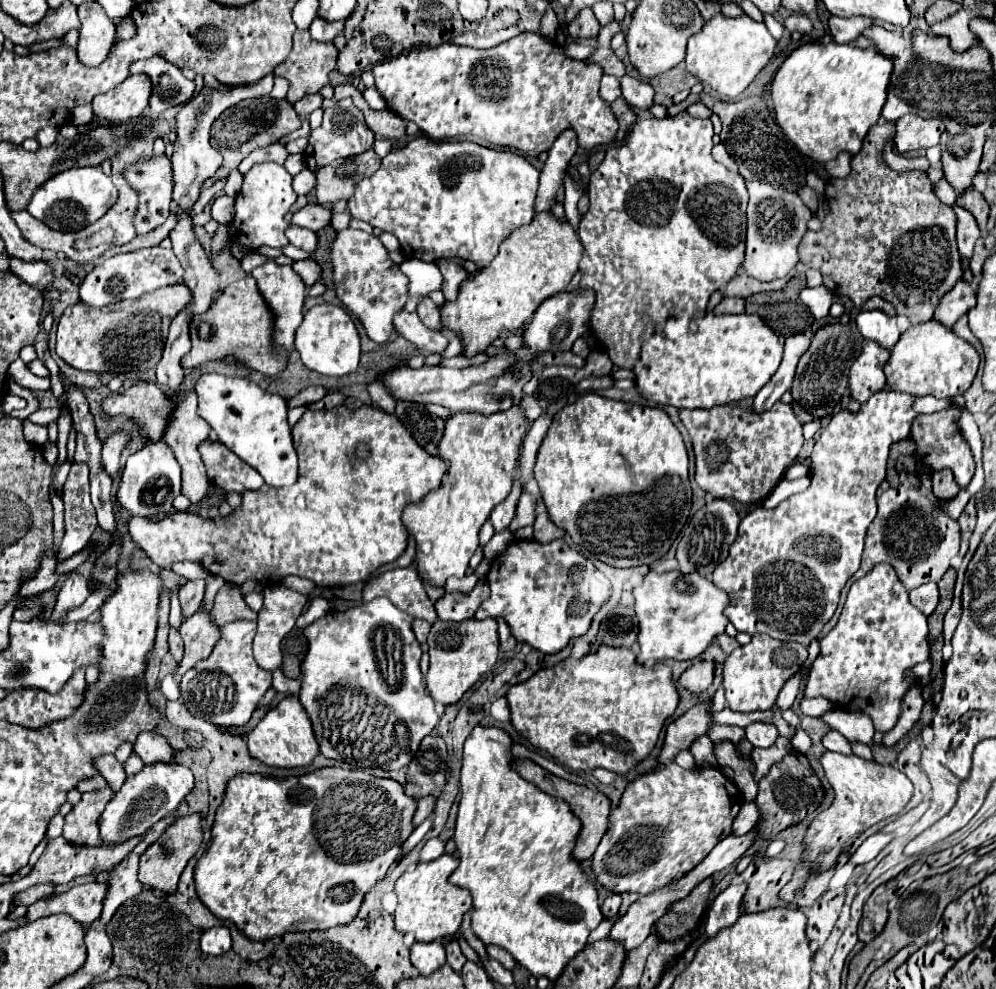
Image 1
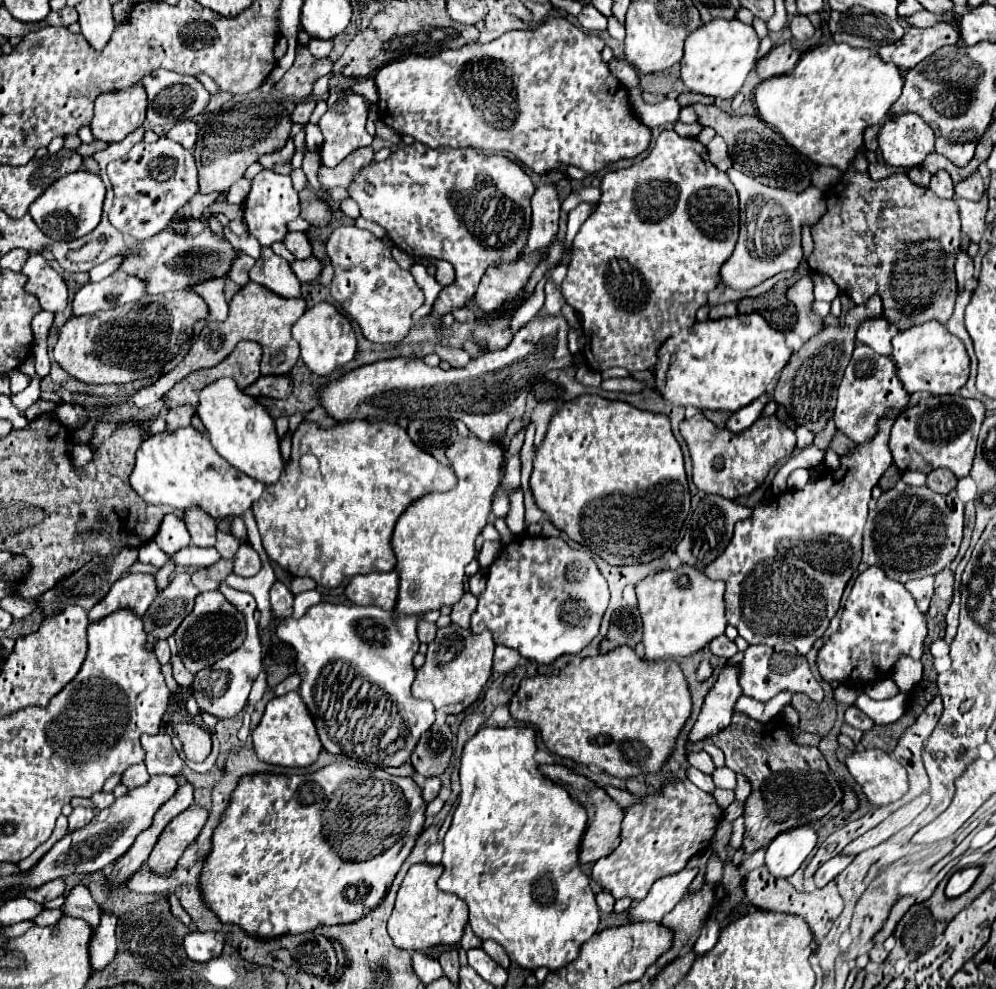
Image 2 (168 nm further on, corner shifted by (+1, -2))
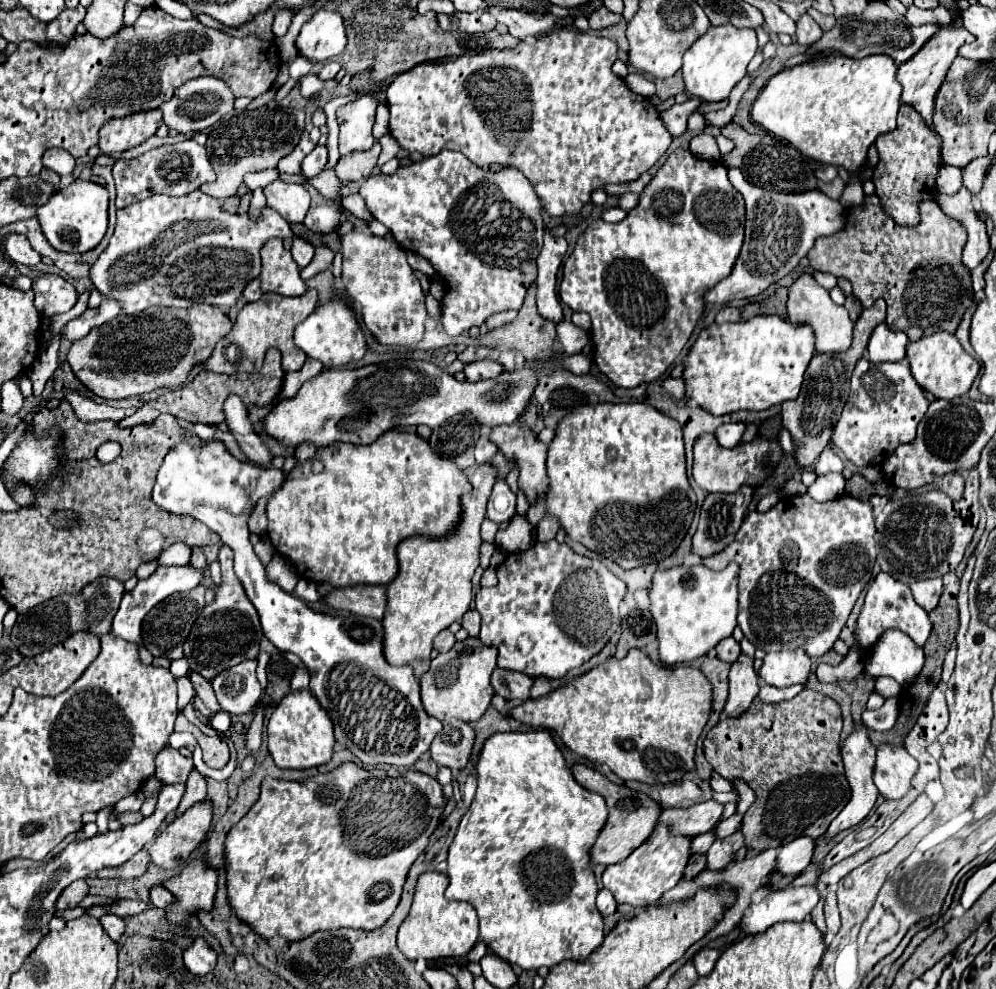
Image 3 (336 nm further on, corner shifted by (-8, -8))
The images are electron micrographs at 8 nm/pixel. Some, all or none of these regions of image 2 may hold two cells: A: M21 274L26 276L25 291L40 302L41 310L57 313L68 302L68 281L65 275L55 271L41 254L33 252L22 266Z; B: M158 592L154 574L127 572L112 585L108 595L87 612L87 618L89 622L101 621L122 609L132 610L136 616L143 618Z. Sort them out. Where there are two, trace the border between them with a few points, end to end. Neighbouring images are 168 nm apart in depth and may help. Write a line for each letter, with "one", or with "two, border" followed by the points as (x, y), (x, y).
A: one
B: one

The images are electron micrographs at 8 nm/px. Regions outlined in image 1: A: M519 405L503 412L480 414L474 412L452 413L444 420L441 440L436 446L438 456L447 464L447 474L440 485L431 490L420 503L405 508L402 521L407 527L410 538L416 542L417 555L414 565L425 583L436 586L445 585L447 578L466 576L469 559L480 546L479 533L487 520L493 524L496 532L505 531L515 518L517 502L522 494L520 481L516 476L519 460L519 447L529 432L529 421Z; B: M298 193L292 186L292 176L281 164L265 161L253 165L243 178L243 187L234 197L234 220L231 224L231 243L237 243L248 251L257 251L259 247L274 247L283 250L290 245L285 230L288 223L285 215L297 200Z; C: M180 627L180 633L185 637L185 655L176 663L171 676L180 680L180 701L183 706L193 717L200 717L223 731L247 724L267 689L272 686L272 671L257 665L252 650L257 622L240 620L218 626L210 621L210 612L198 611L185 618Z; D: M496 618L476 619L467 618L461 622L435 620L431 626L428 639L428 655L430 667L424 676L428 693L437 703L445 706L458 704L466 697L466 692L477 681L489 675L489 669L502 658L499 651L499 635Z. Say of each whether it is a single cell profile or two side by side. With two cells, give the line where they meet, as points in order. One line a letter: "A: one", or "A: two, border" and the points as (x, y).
A: two, border (516, 476), (507, 495), (491, 511), (489, 519)
B: one
C: two, border (220, 626), (218, 629), (219, 636), (211, 652), (189, 668), (180, 679)
D: one

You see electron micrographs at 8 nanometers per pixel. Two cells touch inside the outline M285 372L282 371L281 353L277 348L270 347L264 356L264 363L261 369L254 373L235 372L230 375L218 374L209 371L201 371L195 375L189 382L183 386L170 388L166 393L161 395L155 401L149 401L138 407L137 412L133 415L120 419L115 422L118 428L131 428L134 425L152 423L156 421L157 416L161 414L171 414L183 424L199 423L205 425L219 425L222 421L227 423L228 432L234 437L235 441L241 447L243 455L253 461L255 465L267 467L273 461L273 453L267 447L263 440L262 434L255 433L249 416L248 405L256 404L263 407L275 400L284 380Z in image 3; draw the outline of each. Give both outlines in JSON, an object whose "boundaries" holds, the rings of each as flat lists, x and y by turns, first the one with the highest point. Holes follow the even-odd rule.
{"boundaries":[[[270,347,264,356,264,363,261,369,254,373,235,372,230,375,218,374,209,371,201,371,183,386,170,388,155,401,149,401,138,407,133,415,115,422,118,428,131,428,134,425,152,423,161,414,171,414,183,424,199,423,205,425,219,425,224,421,223,404,229,394,236,394,241,397,245,406,256,404,263,407,275,400,284,380,285,372,282,371,281,353,277,348]],[[229,394,223,404,223,413,224,421,229,428,228,432,241,447,243,455,249,461,253,461,258,468,265,467,266,471,274,456,263,440,262,434,255,433,248,406,245,406,239,395]]]}

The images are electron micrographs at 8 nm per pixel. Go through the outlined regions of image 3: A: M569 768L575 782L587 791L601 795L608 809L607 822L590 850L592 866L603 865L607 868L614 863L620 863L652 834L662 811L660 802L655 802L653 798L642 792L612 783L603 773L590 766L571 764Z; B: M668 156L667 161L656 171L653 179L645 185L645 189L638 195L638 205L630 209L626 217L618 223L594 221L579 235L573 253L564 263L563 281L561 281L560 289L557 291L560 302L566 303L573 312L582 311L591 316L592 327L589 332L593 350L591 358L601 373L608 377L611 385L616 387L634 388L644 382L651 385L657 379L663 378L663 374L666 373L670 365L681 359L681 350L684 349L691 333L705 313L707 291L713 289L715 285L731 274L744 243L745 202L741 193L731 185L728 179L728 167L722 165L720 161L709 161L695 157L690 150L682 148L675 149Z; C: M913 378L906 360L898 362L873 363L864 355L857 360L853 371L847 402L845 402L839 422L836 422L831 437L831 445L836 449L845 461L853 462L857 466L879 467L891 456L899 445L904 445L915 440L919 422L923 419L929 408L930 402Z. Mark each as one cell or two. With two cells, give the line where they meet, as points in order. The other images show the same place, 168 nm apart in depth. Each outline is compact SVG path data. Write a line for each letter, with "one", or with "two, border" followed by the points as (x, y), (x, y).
A: one
B: one
C: one

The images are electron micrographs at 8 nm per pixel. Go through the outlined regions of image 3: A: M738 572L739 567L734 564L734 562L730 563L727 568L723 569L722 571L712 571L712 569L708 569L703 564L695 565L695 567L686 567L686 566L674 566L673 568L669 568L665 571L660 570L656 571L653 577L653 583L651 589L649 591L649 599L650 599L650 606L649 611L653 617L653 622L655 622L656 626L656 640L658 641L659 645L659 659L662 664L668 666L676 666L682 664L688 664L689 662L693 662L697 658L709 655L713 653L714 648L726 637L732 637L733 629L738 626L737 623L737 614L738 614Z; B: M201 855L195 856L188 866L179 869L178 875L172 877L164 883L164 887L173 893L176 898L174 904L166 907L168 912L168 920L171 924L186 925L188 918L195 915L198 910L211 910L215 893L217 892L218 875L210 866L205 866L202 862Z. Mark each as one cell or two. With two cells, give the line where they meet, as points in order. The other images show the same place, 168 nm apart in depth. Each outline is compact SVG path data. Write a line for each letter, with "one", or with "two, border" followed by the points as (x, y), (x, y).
A: one
B: one

